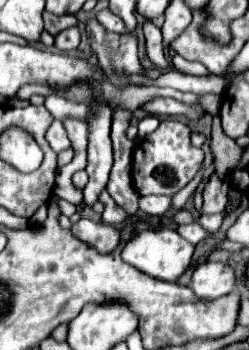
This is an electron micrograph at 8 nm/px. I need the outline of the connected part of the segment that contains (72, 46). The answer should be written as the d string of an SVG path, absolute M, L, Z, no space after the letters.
M69 28L61 34L55 36L55 48L59 48L61 52L71 52L71 50L77 50L81 42L81 32L79 28Z

